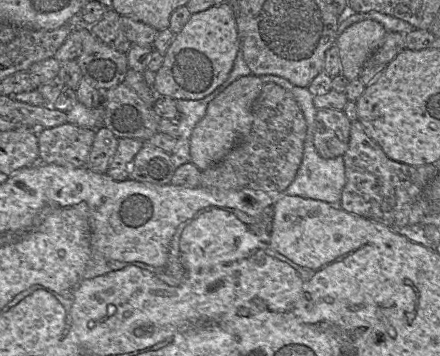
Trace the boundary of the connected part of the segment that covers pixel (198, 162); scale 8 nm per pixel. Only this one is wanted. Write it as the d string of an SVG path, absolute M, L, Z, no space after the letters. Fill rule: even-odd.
M253 74L240 77L218 94L207 106L204 117L196 124L191 135L191 163L204 171L222 160L243 138L253 123L253 105L264 83Z

